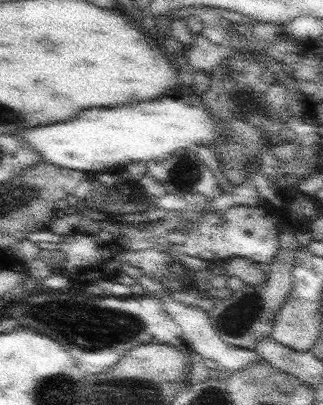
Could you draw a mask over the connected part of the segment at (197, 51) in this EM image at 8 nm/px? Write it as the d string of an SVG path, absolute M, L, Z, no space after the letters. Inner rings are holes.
M197 34L193 44L185 50L185 56L187 56L187 62L189 62L191 68L211 74L217 66L221 66L225 56L231 56L231 52L233 50L231 50L231 46L227 42L213 44L205 36Z

